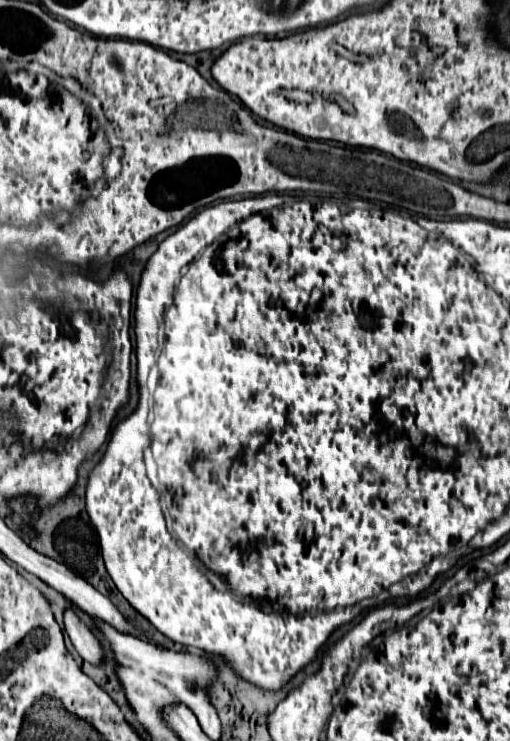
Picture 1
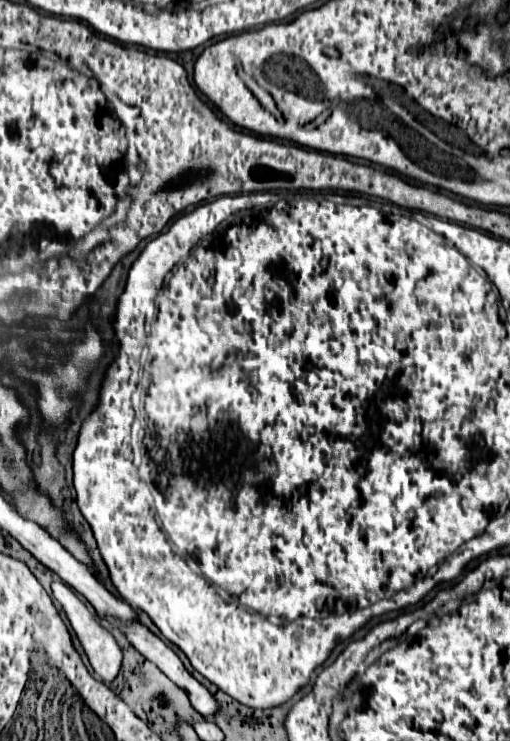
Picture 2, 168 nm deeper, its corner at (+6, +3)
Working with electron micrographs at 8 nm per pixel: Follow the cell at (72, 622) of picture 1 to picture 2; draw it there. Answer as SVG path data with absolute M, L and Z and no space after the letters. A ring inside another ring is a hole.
M55 581L51 587L53 587L53 597L55 597L55 599L59 601L59 605L63 607L63 611L65 611L65 615L67 615L67 619L69 619L69 623L71 623L75 635L77 635L77 639L81 641L81 645L83 645L83 649L85 649L85 655L87 655L87 659L89 659L93 671L95 671L105 683L113 681L113 679L117 677L117 671L119 671L119 667L121 667L121 657L123 657L123 655L121 655L121 649L117 647L117 643L115 643L115 639L113 639L113 635L111 635L105 627L99 625L99 621L91 615L91 611L85 607L85 603L75 595L75 591L73 591L67 583Z

